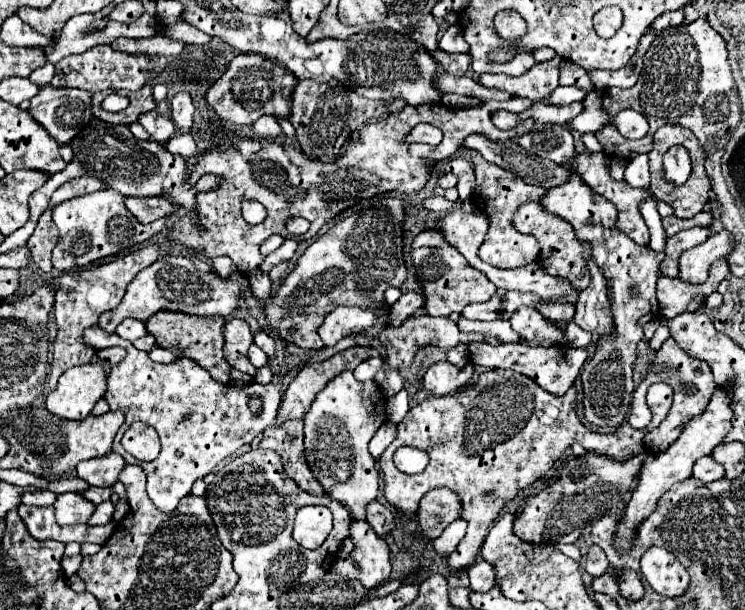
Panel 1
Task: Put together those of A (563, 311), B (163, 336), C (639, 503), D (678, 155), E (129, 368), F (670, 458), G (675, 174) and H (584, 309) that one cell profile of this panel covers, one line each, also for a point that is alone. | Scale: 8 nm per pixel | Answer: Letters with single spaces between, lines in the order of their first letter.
A
B
C F
D G
E
H

